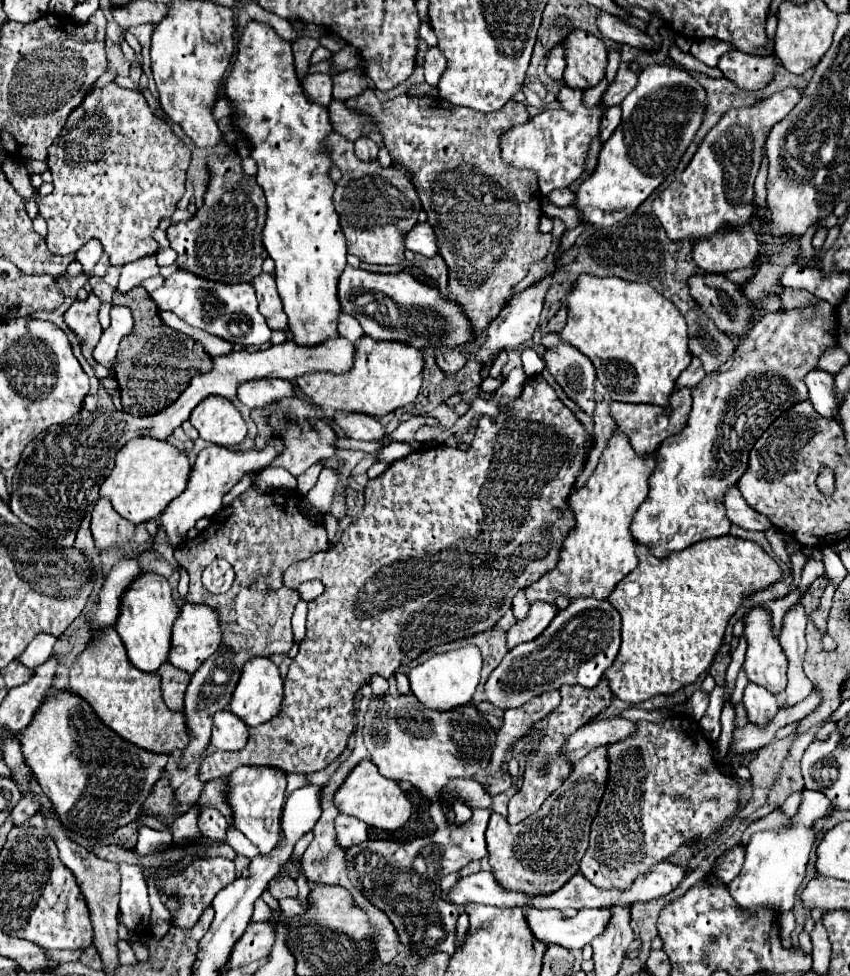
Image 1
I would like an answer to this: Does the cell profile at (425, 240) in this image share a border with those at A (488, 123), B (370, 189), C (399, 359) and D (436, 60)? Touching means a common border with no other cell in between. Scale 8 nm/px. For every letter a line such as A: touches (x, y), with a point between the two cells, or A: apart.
A: touches (434, 236)
B: touches (406, 233)
C: apart
D: apart

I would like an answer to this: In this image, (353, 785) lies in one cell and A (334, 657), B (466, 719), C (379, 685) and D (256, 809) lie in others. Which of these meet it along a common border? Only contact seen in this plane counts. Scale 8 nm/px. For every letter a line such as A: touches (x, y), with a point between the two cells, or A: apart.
A: apart
B: touches (380, 772)
C: apart
D: apart

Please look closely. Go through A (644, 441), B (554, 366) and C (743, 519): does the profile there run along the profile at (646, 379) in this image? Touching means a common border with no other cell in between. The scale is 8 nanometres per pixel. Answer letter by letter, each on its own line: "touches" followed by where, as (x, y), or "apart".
A: touches (647, 403)
B: touches (581, 353)
C: apart

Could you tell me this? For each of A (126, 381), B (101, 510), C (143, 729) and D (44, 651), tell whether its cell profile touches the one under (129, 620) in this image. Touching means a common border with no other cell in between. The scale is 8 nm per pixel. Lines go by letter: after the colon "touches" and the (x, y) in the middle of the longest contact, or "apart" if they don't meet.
A: apart
B: apart
C: touches (127, 654)
D: apart

